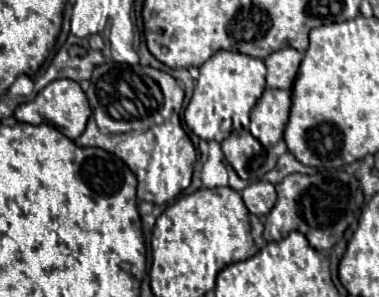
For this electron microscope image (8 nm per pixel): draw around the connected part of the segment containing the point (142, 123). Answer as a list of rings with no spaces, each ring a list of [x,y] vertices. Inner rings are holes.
[[[119,63],[95,67],[89,83],[87,99],[93,113],[87,121],[87,129],[75,139],[77,147],[101,147],[123,159],[139,181],[137,199],[153,205],[173,201],[189,187],[195,163],[195,147],[179,119],[183,103],[179,83],[171,79],[171,87],[163,89],[149,75]]]

